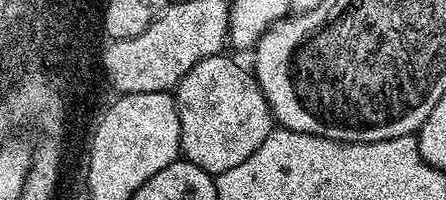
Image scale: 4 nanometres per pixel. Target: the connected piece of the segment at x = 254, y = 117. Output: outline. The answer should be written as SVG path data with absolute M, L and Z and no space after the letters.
M222 52L199 60L175 87L184 161L214 176L243 164L275 128L269 102L257 87L254 75L227 55Z

